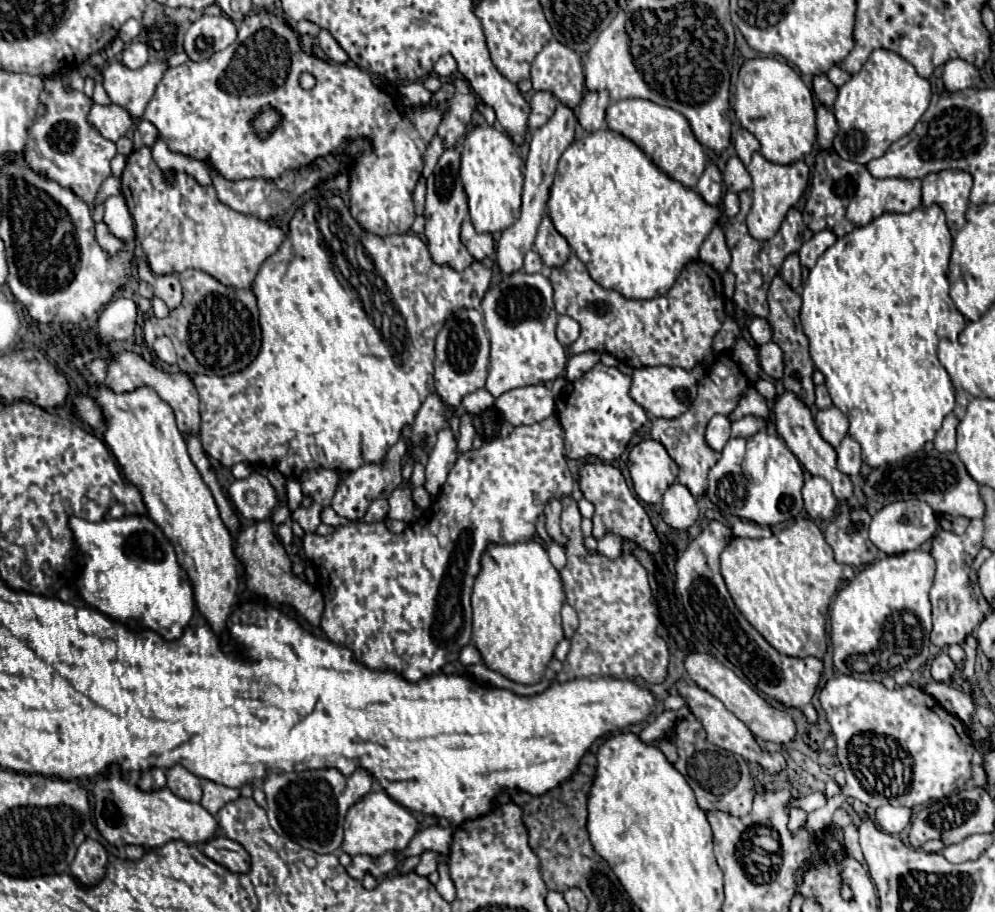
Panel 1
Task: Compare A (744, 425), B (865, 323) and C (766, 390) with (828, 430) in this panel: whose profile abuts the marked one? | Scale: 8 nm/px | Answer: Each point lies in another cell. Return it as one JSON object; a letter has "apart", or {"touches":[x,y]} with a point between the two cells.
{"A":"apart","B":{"touches":[844,415]},"C":"apart"}

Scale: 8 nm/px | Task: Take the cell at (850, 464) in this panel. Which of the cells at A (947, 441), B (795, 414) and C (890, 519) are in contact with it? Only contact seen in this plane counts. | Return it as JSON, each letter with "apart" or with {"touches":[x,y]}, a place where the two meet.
{"A":"apart","B":{"touches":[838,468]},"C":"apart"}

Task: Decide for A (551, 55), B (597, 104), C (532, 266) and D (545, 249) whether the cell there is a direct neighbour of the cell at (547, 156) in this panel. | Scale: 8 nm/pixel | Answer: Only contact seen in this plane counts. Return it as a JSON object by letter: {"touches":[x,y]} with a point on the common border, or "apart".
{"A":{"touches":[567,105]},"B":{"touches":[576,118]},"C":{"touches":[523,258]},"D":{"touches":[537,230]}}

